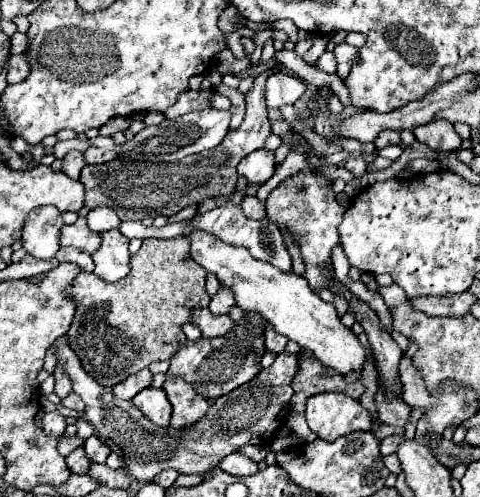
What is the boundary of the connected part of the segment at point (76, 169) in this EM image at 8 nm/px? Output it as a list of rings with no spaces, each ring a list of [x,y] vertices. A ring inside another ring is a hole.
[[[72,150],[68,152],[64,158],[62,158],[62,172],[68,174],[72,180],[78,180],[80,176],[80,170],[84,168],[84,158],[82,158],[82,152],[78,150]]]

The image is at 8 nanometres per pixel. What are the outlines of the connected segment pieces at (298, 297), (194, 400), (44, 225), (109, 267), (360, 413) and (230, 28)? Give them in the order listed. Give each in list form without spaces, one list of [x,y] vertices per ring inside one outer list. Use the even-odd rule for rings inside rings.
[[[192,232],[188,236],[192,244],[192,258],[202,268],[206,268],[206,272],[216,274],[220,284],[228,286],[234,292],[236,304],[242,310],[260,312],[262,318],[270,322],[278,334],[298,342],[302,348],[312,352],[318,358],[318,362],[322,362],[328,368],[334,368],[342,376],[350,372],[360,372],[364,368],[366,360],[370,358],[370,350],[364,348],[358,336],[340,322],[334,304],[324,302],[318,294],[310,290],[306,278],[296,276],[294,272],[276,270],[272,264],[252,258],[246,248],[220,242],[212,234]]]
[[[168,376],[164,382],[164,392],[168,394],[168,400],[172,404],[172,428],[182,428],[182,426],[192,426],[198,422],[206,410],[208,410],[208,400],[202,398],[190,384],[186,384],[182,378]]]
[[[42,206],[32,210],[24,220],[22,248],[40,260],[50,260],[60,248],[62,218],[56,206]]]
[[[108,230],[102,234],[102,246],[92,254],[94,258],[94,272],[106,280],[116,282],[124,278],[130,270],[130,252],[128,252],[128,238],[120,230]]]
[[[342,392],[314,394],[306,402],[306,420],[322,440],[336,440],[356,430],[370,430],[370,412]]]
[[[228,6],[228,8],[222,12],[222,16],[220,16],[220,20],[218,20],[218,26],[220,26],[222,32],[234,32],[234,30],[236,30],[236,24],[240,24],[240,22],[238,22],[238,10],[236,10],[234,6]]]

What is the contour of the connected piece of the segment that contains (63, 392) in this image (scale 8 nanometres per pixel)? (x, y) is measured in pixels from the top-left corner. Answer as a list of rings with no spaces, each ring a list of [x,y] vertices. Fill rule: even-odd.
[[[56,366],[54,370],[54,378],[56,386],[54,386],[54,392],[58,394],[58,398],[66,398],[70,392],[72,392],[72,382],[68,378],[68,374],[64,374],[64,370],[60,366]]]

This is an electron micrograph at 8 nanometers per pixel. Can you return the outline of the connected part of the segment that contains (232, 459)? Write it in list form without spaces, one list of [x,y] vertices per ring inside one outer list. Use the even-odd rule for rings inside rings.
[[[234,452],[234,454],[226,456],[220,462],[220,468],[234,476],[250,476],[250,474],[258,472],[258,464],[254,460],[250,460],[248,456],[244,456],[242,452]]]

